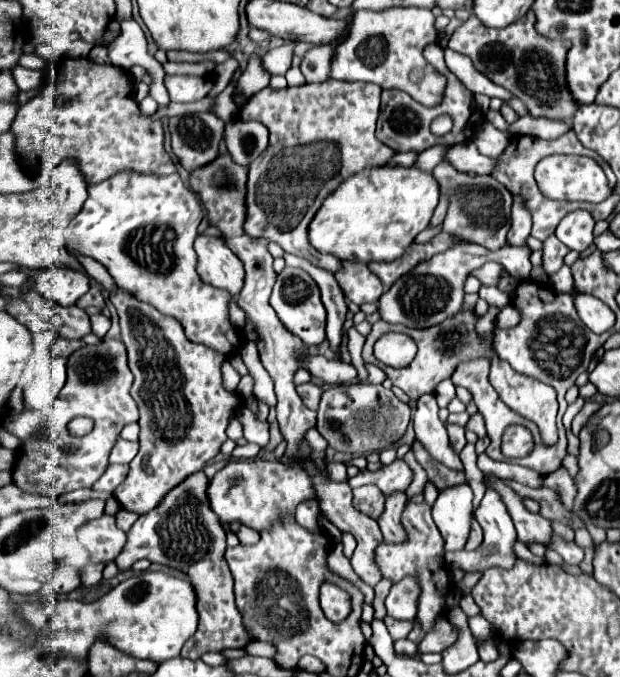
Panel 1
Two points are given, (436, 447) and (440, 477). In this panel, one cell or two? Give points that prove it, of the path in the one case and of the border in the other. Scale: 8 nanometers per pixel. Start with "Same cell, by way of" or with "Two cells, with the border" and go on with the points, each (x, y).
Two cells, with the border (417, 441), (422, 443), (426, 452), (436, 462), (456, 472), (464, 472)

